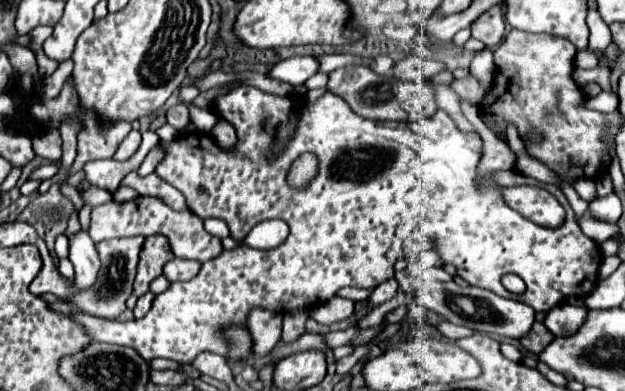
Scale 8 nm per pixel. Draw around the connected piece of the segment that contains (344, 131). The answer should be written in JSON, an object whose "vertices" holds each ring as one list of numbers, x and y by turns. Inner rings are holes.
{"vertices":[[252,85,236,87,232,93,228,93,228,97,220,97,220,101,216,101,216,109,236,129,238,143,234,151,222,151,216,147,208,133,186,133,176,141,162,143,166,157,156,167,156,175,176,187,186,197,188,209,198,217,218,217,226,221,234,239,242,241,260,221,282,219,290,227,286,241,280,247,268,251,252,247,222,251,218,257,204,263,192,281,170,283,164,293,154,297,152,309,142,319,132,319,126,323,108,321,78,313,68,303,52,303,52,309,60,309,60,313,82,323,94,341,134,347,146,361,154,357,166,357,178,363,190,363,202,351,226,355,228,347,222,331,228,325,246,325,246,309,262,307,276,313,288,313,304,305,320,305,346,285,374,289,394,275,394,263,400,257,412,257,422,249,436,249,442,261,452,263,458,275,470,285,484,287,500,297,532,305,534,311,550,311,572,295,586,297,598,281,598,263,602,253,598,253,596,243,582,233,564,193,556,185,540,183,532,177,524,177,518,171,496,171,484,177,484,189,478,189,474,179,476,163,482,155,482,139,476,133,462,133,442,109,434,117,420,123,372,121,356,115,350,105,332,91,326,91,322,99,308,107,298,95,278,97],[290,111,302,111,296,135,286,143,286,149,276,159,268,161,266,149,276,143,276,129,287,121],[304,151,316,151,320,159,320,171,306,189,292,189,286,185,286,175,292,161],[496,183,504,187,540,185,542,189,550,191,566,209,566,221,560,227,550,229,524,219,504,203,502,193,494,187],[506,273,514,273,526,283,526,291,522,295,502,289,500,279]]}

